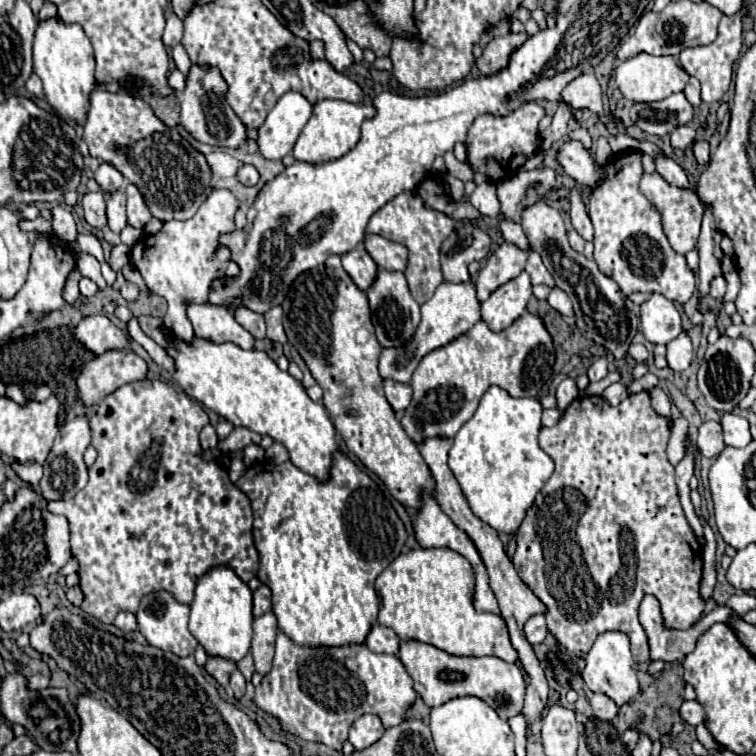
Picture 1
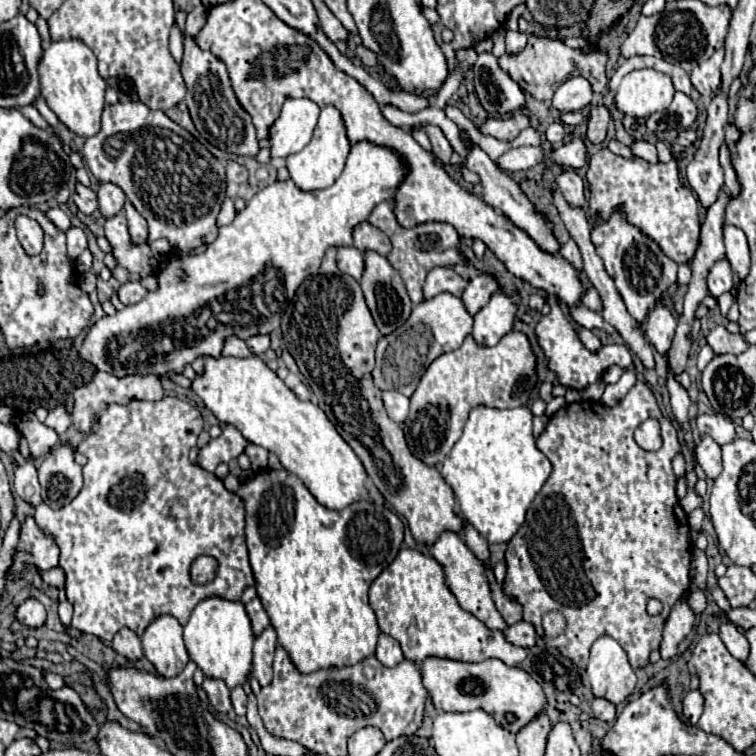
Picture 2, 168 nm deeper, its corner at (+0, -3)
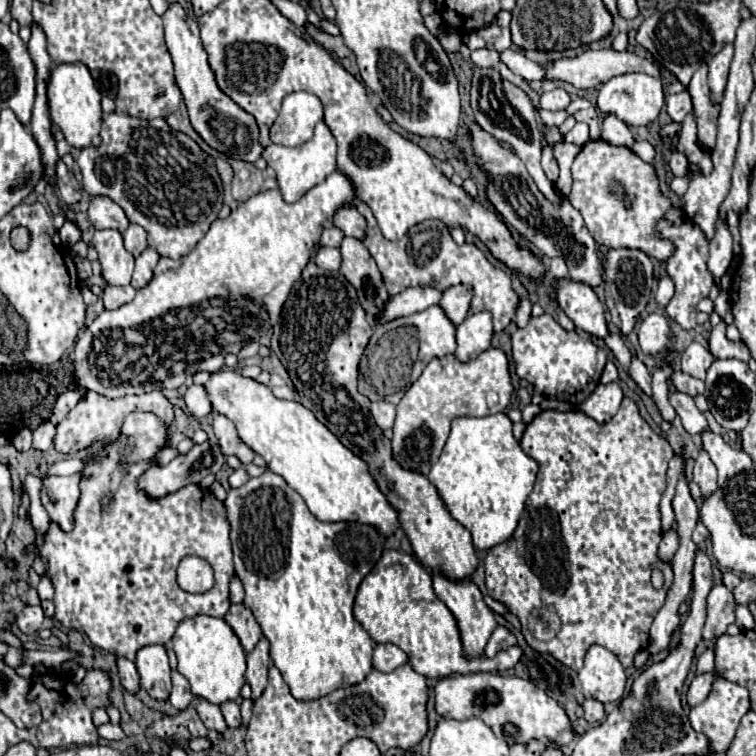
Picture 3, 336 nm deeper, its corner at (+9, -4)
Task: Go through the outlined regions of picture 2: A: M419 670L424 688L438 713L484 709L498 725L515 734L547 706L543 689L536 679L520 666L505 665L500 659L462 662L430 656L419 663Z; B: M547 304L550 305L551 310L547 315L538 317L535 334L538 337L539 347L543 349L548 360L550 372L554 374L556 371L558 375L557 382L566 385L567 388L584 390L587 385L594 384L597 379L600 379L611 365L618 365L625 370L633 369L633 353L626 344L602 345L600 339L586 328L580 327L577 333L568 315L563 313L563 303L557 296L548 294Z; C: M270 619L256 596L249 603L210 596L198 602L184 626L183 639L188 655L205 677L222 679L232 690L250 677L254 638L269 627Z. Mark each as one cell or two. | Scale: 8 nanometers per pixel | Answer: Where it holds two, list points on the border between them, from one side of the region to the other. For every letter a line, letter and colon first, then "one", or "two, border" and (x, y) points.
A: one
B: two, border (578, 333), (581, 342), (592, 352), (595, 352), (603, 345)
C: two, border (245, 604), (245, 612), (255, 635)

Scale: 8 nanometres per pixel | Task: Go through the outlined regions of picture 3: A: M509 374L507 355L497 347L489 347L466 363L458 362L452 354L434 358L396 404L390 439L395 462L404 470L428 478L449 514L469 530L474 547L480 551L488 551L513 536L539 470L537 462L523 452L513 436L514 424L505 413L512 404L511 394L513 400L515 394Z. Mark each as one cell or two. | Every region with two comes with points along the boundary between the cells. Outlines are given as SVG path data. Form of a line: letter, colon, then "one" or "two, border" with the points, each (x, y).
A: two, border (504, 412), (456, 417), (450, 423), (439, 457), (426, 476)

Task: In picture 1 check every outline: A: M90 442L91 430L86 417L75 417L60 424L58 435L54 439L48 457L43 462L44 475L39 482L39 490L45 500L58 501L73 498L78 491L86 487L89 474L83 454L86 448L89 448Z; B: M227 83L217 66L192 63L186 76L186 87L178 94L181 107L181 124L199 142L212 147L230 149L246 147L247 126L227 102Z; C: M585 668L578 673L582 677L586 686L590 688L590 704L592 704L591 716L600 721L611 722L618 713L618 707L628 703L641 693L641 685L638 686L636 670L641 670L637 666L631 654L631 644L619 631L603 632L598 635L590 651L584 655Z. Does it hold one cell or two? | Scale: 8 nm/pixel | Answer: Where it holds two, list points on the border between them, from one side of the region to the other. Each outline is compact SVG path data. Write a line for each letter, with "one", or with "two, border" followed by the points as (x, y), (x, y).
A: one
B: one
C: two, border (590, 694), (593, 692), (605, 693), (619, 706)

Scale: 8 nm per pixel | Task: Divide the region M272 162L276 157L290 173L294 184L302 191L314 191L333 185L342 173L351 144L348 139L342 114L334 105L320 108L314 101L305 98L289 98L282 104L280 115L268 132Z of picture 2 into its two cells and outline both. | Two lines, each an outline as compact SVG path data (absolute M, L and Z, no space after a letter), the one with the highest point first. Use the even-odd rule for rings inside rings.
M289 98L282 104L280 115L270 126L268 141L272 162L304 149L314 132L321 108L305 98Z
M326 105L320 110L319 119L308 145L298 153L288 156L283 161L283 165L290 173L294 184L302 191L324 189L333 185L336 178L342 173L350 150L351 144L342 120L342 114L334 105Z

